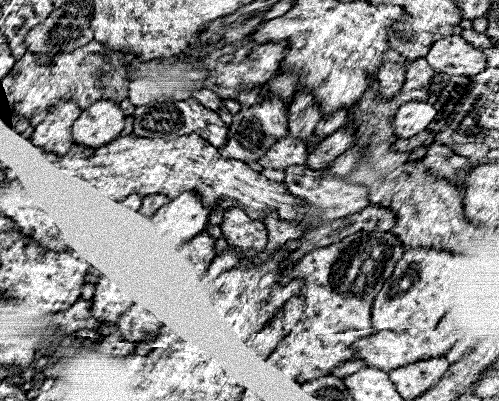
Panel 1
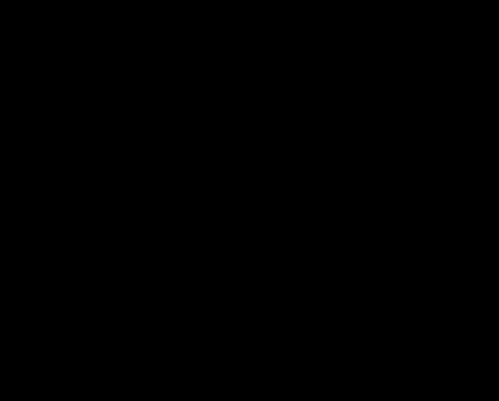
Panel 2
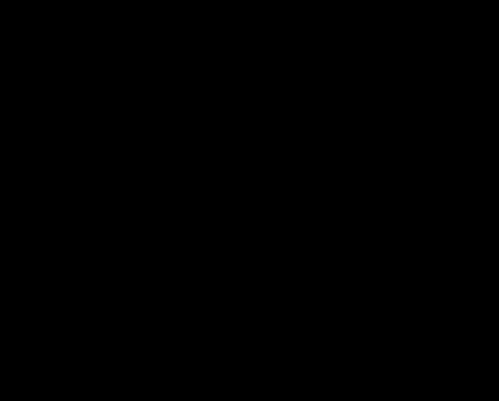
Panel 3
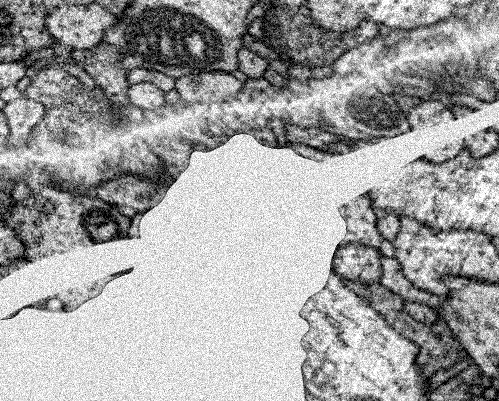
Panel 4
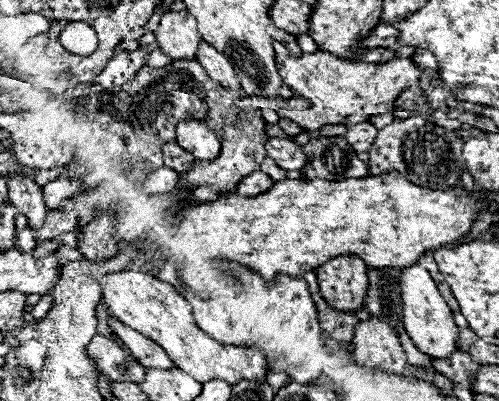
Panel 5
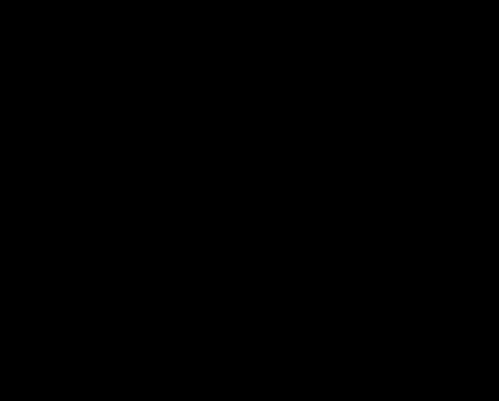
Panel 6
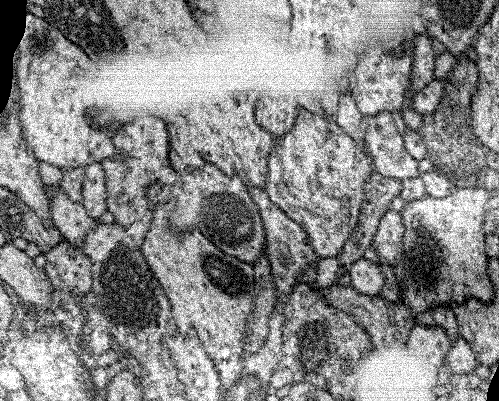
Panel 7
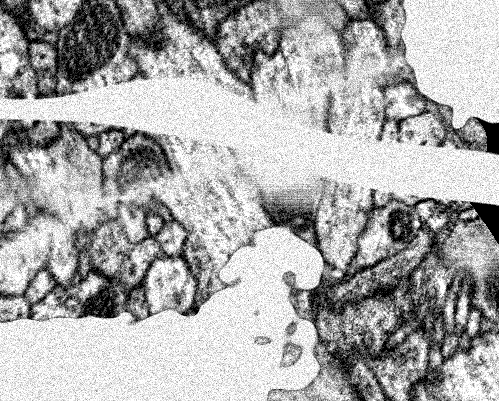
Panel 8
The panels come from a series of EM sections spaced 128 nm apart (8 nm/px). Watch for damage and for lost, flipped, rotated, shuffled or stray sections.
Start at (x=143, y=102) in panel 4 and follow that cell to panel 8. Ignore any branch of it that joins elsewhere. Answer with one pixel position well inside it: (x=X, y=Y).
(x=171, y=287)

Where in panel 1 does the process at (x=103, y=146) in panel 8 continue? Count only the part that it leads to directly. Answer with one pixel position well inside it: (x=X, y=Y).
(x=210, y=99)

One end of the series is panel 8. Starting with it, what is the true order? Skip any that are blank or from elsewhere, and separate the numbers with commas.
8, 5, 1, 7, 4

